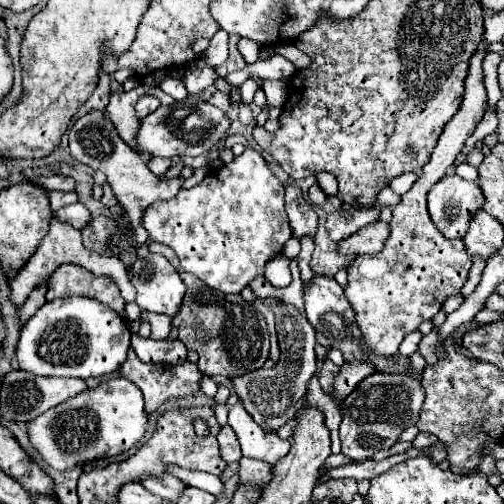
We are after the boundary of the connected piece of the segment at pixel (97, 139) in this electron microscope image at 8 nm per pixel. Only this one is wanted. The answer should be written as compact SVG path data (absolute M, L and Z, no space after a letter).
M91 111L75 121L75 125L69 131L69 149L75 161L85 163L93 171L103 171L107 175L107 181L111 183L119 205L125 209L127 219L137 233L137 243L139 245L147 243L149 235L145 233L145 227L141 225L145 209L153 205L153 201L167 201L175 197L183 185L183 179L175 177L169 181L161 181L157 175L149 173L149 167L141 161L141 157L133 153L129 145L125 145L125 141L121 141L113 123L105 117L105 113L99 113L99 111Z

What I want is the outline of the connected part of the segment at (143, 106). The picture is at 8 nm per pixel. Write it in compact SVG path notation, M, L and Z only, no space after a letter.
M143 95L137 105L135 105L135 113L137 113L137 119L145 119L149 113L153 113L157 107L161 105L161 101L153 95Z

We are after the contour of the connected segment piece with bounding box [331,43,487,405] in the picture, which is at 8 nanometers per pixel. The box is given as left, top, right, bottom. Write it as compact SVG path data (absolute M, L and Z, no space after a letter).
M479 43L477 53L471 57L471 63L469 63L469 75L465 79L465 97L463 97L461 109L445 125L445 131L439 137L437 147L433 149L431 161L421 169L421 177L395 205L393 219L389 223L391 235L387 237L385 247L381 249L381 253L375 253L375 255L357 255L347 269L349 283L345 287L345 295L357 313L357 325L361 329L365 347L361 347L361 357L343 363L343 367L339 369L339 375L333 381L331 397L339 405L365 377L371 377L373 373L377 373L375 363L371 363L371 355L385 357L385 359L393 357L403 337L415 331L421 321L433 319L433 315L441 309L445 299L461 291L469 275L473 261L465 253L463 241L445 239L435 229L427 211L427 193L439 179L445 177L445 171L455 163L455 157L461 153L467 137L473 133L475 125L481 121L487 109L487 93L481 83L483 57L485 57L485 43Z

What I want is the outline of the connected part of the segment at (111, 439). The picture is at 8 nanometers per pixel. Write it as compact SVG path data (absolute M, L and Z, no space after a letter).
M125 377L109 379L95 389L85 389L77 397L45 411L27 423L29 441L43 461L57 471L71 471L95 459L107 459L129 451L147 433L143 393Z

